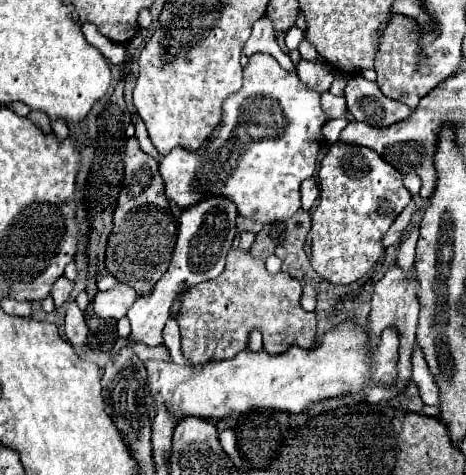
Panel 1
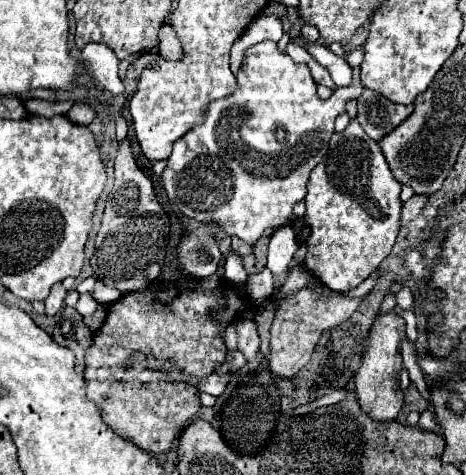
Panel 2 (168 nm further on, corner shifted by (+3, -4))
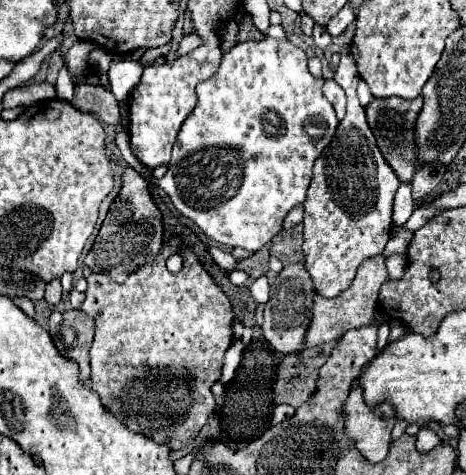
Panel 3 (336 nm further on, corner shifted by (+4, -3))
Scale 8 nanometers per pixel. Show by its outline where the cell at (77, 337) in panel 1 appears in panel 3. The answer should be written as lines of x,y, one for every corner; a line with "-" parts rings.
53,311
49,315
49,333
61,355
79,363
81,379
89,379
89,347
93,341
93,319
83,311

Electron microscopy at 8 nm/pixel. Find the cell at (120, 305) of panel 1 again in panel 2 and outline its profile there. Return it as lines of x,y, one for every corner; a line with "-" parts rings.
82,294
80,300
78,300
78,304
76,304
76,310
82,316
92,316
96,312
96,306
98,306
98,302
90,294

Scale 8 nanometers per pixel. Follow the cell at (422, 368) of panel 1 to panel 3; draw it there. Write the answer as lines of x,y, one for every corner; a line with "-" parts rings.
421,427
421,431
417,433
417,449
427,453
431,451
435,445
439,443
439,437
429,429
429,427

